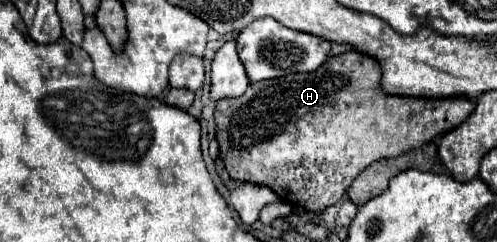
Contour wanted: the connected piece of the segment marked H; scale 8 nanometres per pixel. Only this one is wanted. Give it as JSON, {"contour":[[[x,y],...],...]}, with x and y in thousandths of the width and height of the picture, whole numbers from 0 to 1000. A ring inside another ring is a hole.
{"contour":[[[698,211],[662,236],[638,293],[521,335],[501,351],[477,409],[445,409],[433,450],[433,574],[457,715],[485,731],[485,748],[541,773],[573,839],[606,847],[622,880],[650,880],[694,806],[710,740],[751,665],[799,649],[855,599],[863,574],[928,517],[956,450],[956,426],[936,401],[835,409],[775,393],[763,326],[767,277],[755,244]]]}

